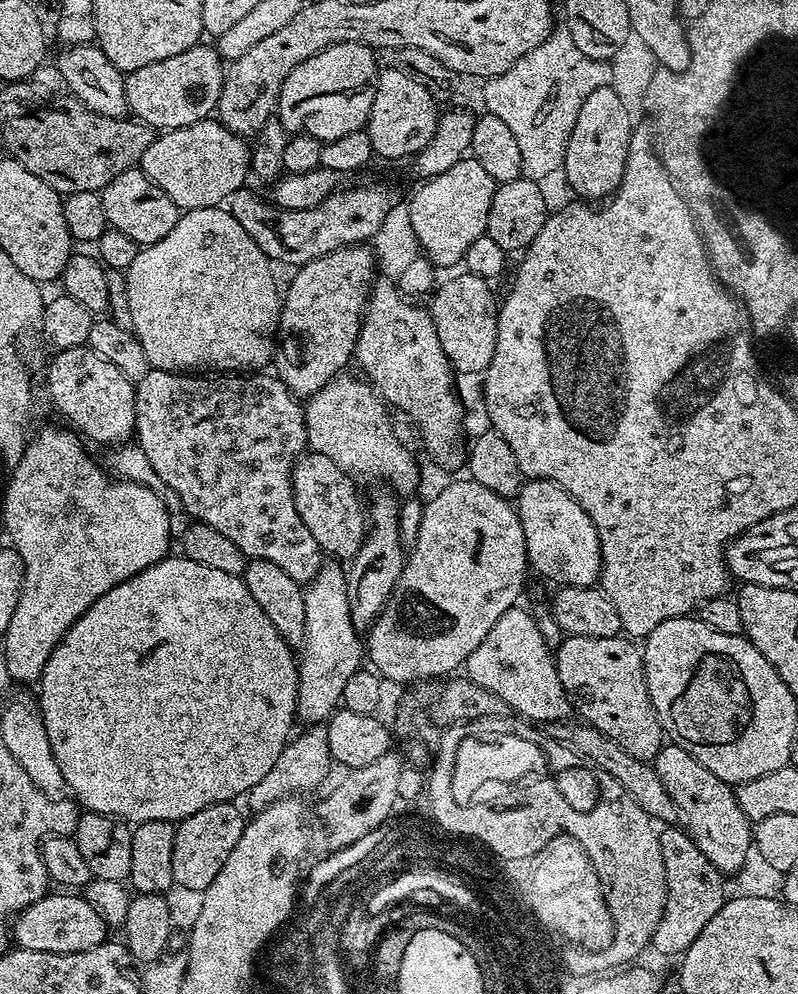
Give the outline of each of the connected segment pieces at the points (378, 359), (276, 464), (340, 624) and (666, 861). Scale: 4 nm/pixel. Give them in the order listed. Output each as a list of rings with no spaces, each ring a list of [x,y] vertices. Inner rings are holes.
[[[377,279],[368,293],[368,303],[364,305],[354,360],[360,363],[367,383],[393,409],[401,408],[416,423],[425,450],[442,467],[463,469],[466,440],[464,442],[460,437],[460,419],[463,421],[466,413],[461,393],[456,393],[457,377],[442,350],[442,342],[438,342],[431,311],[416,304],[419,303],[405,296],[392,280]]]
[[[149,367],[146,378],[135,381],[136,389],[136,430],[135,439],[140,449],[146,454],[154,474],[166,482],[178,494],[185,513],[193,521],[209,524],[218,530],[218,534],[226,534],[234,546],[244,553],[245,557],[254,560],[269,560],[275,564],[284,564],[284,516],[292,512],[292,469],[296,467],[298,457],[308,448],[308,425],[306,408],[297,397],[292,395],[287,386],[280,381],[279,375],[260,376],[264,374],[185,374],[183,372],[167,372],[161,368]]]
[[[321,563],[313,580],[307,581],[304,602],[306,638],[302,649],[304,657],[301,655],[298,660],[296,720],[304,726],[320,726],[341,707],[342,690],[350,674],[361,671],[362,640],[352,621],[346,572],[339,563]]]
[[[664,826],[659,829],[662,866],[666,866],[666,902],[662,918],[658,918],[658,930],[654,930],[651,951],[660,956],[679,957],[692,945],[694,938],[702,934],[706,922],[718,914],[723,906],[725,877],[712,865],[710,858],[698,850],[687,831],[680,826]]]

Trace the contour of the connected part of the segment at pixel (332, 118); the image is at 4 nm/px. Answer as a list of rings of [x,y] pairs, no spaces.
[[[342,42],[306,58],[286,78],[278,101],[278,119],[285,132],[327,142],[361,131],[368,123],[378,75],[377,53],[358,42]]]

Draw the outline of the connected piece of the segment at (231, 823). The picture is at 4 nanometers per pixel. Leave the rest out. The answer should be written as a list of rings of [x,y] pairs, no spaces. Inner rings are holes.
[[[235,803],[206,806],[206,810],[198,810],[198,814],[190,814],[190,818],[176,824],[174,838],[174,881],[182,887],[203,892],[218,878],[218,870],[230,858],[230,850],[238,846],[238,838],[242,838],[242,830],[246,816],[236,809]]]

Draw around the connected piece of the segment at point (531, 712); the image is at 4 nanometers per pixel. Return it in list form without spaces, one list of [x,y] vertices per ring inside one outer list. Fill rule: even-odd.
[[[523,606],[506,610],[506,614],[490,626],[490,634],[486,634],[478,650],[470,654],[466,676],[478,682],[478,686],[486,686],[490,694],[498,694],[513,713],[529,722],[555,722],[567,720],[573,715],[574,704],[558,678],[553,649],[539,633],[535,615],[528,613]]]

